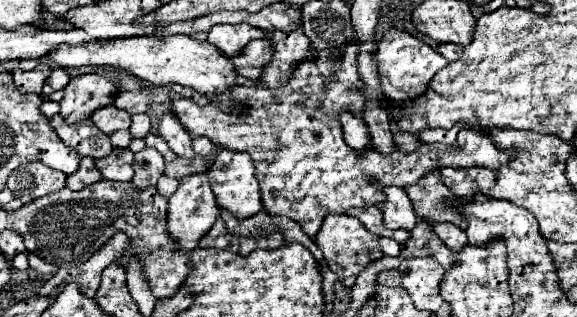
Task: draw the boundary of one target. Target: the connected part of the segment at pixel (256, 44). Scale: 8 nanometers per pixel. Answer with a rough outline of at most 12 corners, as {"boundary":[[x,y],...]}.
{"boundary":[[268,38],[252,40],[232,56],[236,74],[252,80],[262,74],[274,48]]}

